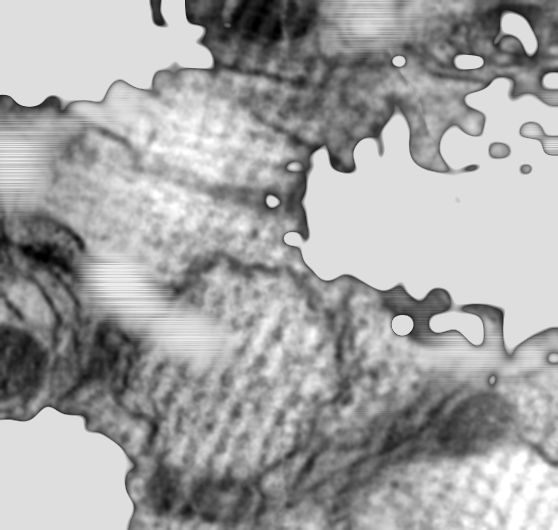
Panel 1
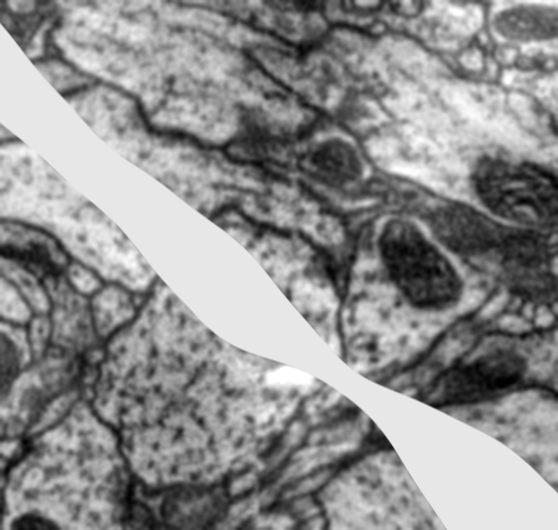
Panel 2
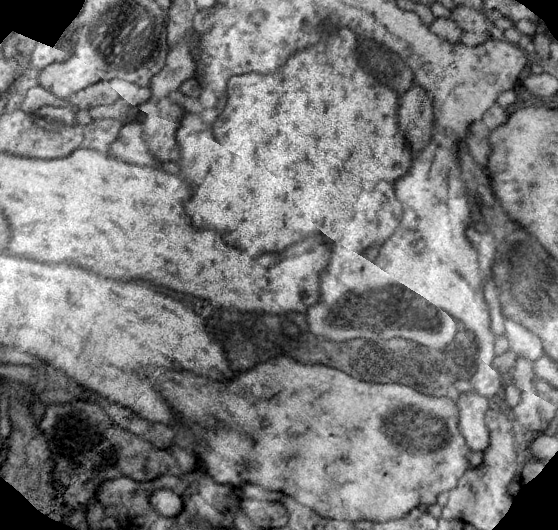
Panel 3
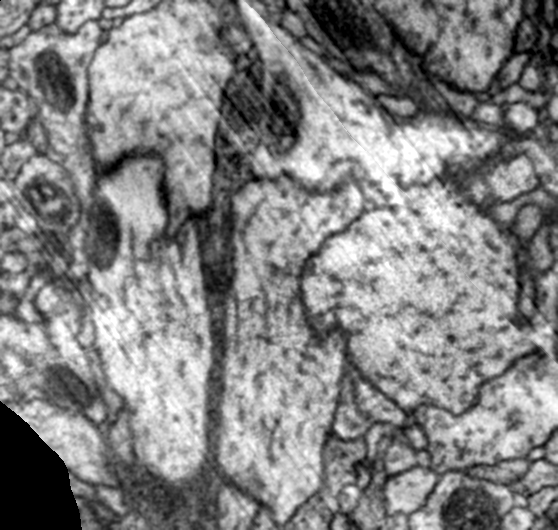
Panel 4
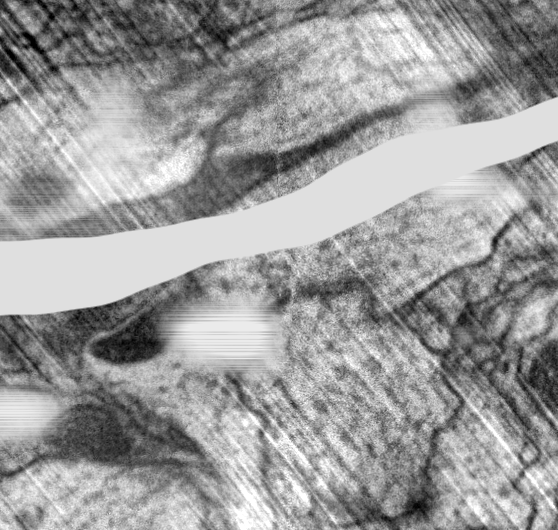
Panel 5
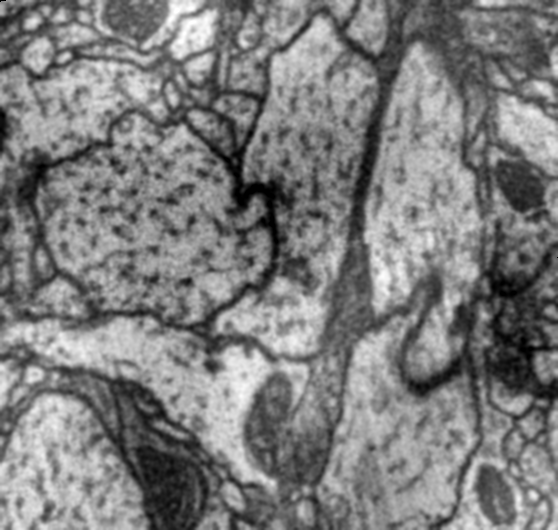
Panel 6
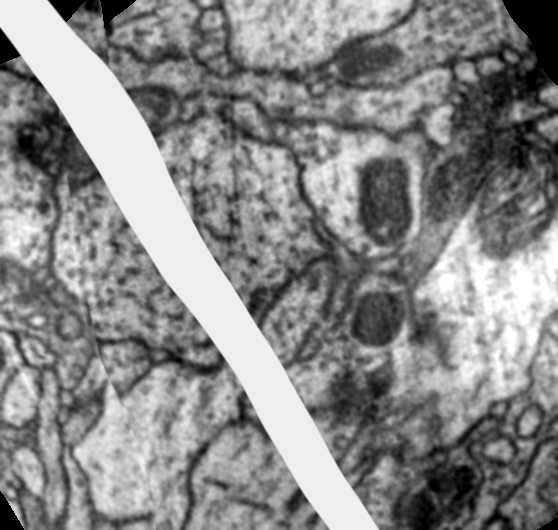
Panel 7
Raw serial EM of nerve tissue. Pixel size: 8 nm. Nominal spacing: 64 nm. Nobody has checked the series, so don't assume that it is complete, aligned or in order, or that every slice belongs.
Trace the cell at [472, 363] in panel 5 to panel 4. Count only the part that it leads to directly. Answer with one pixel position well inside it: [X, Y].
[416, 436]

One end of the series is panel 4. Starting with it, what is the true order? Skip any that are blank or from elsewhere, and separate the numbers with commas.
4, 6, 5, 3, 1, 2, 7

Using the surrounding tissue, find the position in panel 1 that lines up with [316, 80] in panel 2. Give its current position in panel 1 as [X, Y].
[309, 116]

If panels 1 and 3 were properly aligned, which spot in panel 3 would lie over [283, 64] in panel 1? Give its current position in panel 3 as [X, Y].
[121, 420]

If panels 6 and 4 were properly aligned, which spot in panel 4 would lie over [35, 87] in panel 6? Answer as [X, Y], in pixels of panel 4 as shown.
[556, 424]

